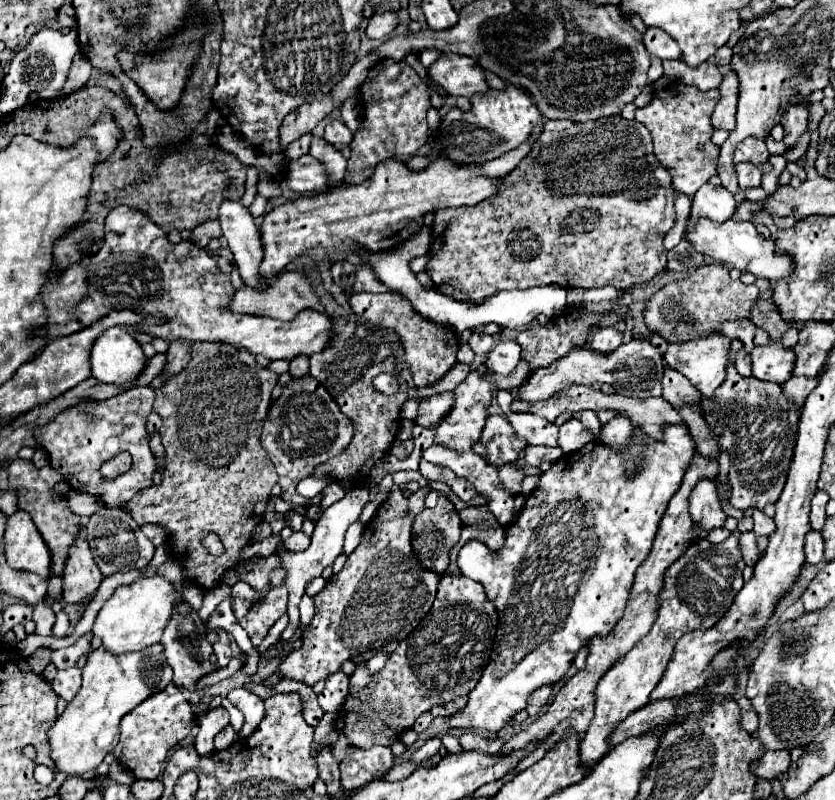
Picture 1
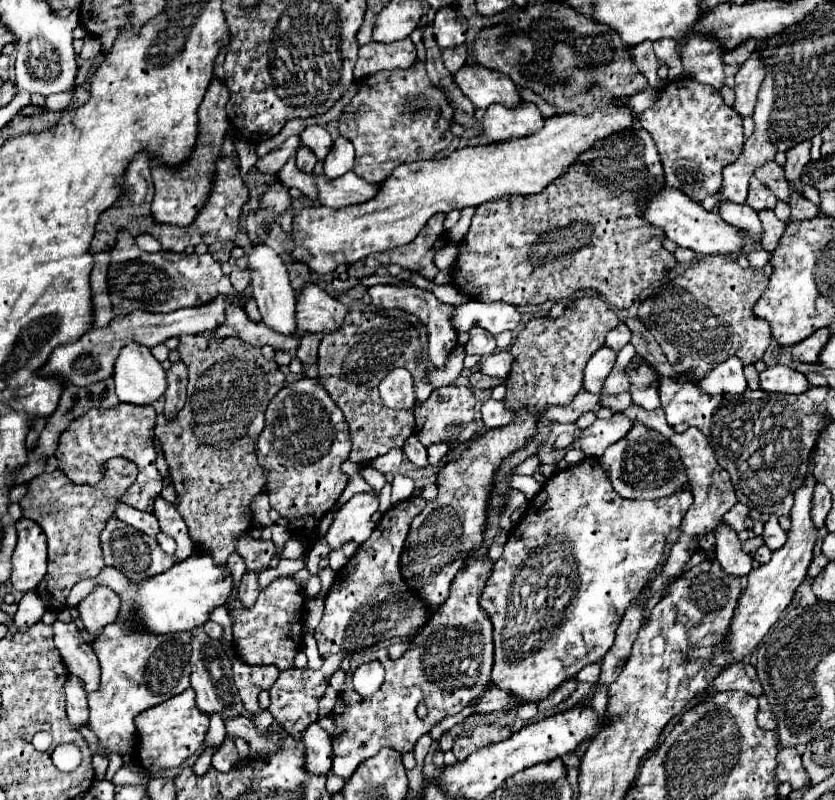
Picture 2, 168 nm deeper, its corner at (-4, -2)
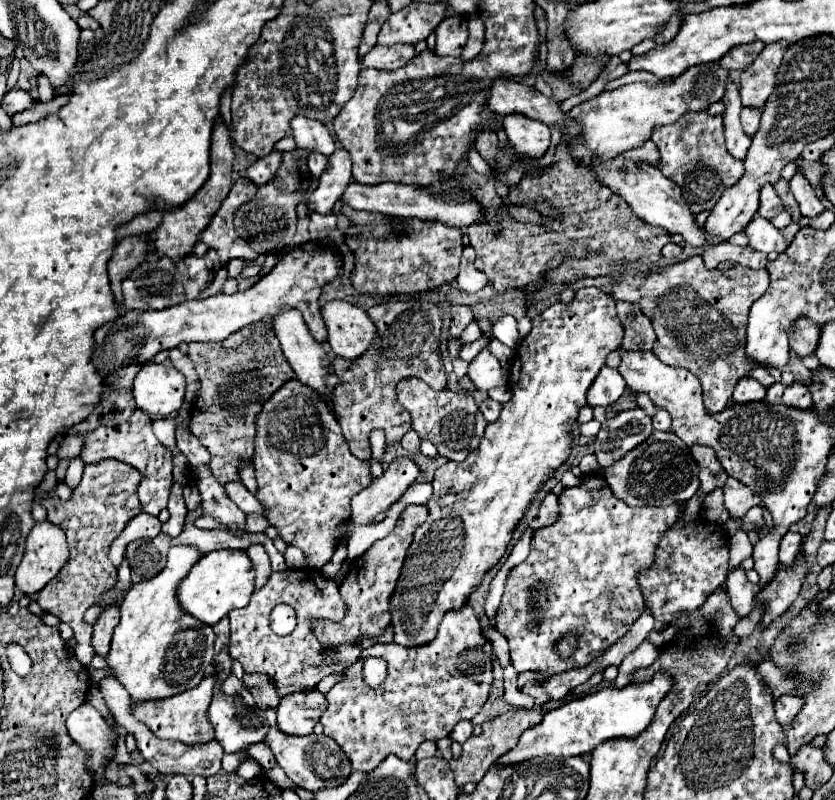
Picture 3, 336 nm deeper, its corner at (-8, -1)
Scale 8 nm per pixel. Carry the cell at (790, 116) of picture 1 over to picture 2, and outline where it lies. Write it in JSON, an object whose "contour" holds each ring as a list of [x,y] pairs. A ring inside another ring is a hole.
{"contour":[[[802,141],[800,145],[788,149],[786,153],[786,165],[784,165],[786,179],[794,185],[796,191],[800,191],[800,173],[808,161],[810,161],[810,141]]]}

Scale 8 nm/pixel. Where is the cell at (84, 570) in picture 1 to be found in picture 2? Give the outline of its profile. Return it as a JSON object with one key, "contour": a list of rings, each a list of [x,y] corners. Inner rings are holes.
{"contour":[[[96,585],[94,591],[78,603],[80,619],[92,635],[98,635],[104,625],[114,623],[118,609],[120,609],[120,597],[106,585],[104,587]]]}

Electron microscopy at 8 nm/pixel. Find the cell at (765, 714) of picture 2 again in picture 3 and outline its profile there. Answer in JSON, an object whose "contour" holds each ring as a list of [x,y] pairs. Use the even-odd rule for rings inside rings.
{"contour":[[[782,696],[776,700],[776,718],[782,726],[788,726],[802,708],[800,696]]]}

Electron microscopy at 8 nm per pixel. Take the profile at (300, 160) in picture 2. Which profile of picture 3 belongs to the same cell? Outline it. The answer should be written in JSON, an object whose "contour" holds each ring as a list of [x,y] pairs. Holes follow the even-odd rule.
{"contour":[[[312,152],[310,158],[308,158],[308,168],[310,168],[314,178],[320,178],[320,174],[326,168],[326,164],[328,164],[328,158],[324,154],[320,154],[320,152]]]}

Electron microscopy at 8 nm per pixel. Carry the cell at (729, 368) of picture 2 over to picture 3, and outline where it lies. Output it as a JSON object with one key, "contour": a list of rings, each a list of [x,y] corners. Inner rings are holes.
{"contour":[[[748,376],[740,378],[734,388],[734,402],[738,402],[738,404],[760,402],[760,400],[764,400],[764,396],[766,396],[766,388]]]}

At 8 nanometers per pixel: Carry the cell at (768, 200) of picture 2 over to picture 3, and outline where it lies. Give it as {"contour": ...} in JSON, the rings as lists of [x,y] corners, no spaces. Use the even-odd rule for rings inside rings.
{"contour":[[[766,184],[760,192],[760,208],[758,208],[758,214],[766,220],[774,218],[776,214],[782,212],[782,200],[776,196],[776,190],[772,184]]]}

